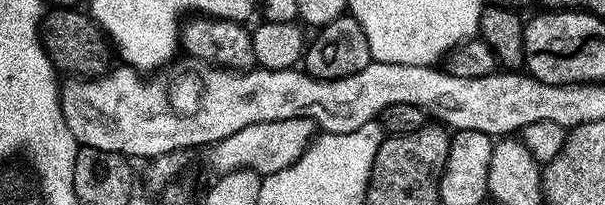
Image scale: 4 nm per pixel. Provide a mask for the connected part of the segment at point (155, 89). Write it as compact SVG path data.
M369 61L350 75L338 79L316 79L304 69L230 71L223 67L215 67L211 63L188 62L162 70L153 77L158 79L146 77L137 68L128 65L114 66L105 74L96 77L66 78L66 83L64 80L59 90L67 127L71 129L80 146L118 151L120 155L130 157L171 155L184 152L184 147L208 148L231 137L231 133L239 133L239 129L247 129L247 125L280 119L308 119L310 124L317 126L318 123L322 132L346 135L374 122L388 107L400 103L424 107L430 116L439 114L441 107L445 107L444 122L450 128L457 131L469 130L469 87L465 87L465 123L461 123L461 83L457 83L457 75L446 73L444 70L436 71L438 68L433 65L412 67L406 63Z

